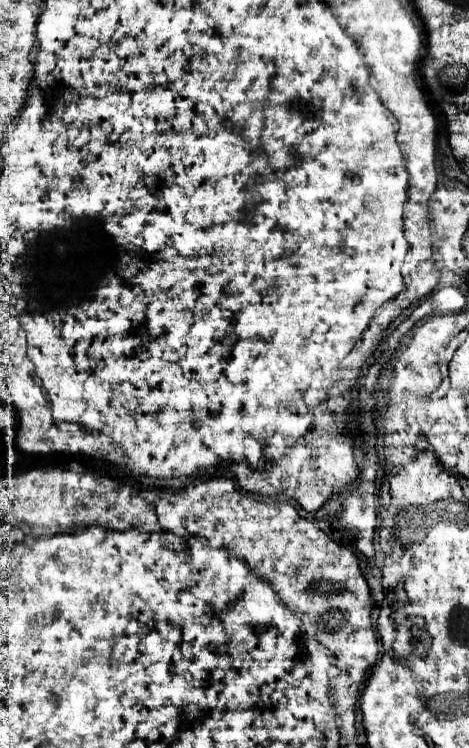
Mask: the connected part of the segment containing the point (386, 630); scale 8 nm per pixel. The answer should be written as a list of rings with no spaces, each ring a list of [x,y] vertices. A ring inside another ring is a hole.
[[[383,603],[380,606],[380,613],[377,619],[377,628],[381,640],[383,643],[393,643],[394,637],[396,637],[398,625],[388,616],[391,614],[391,605],[388,603]]]

